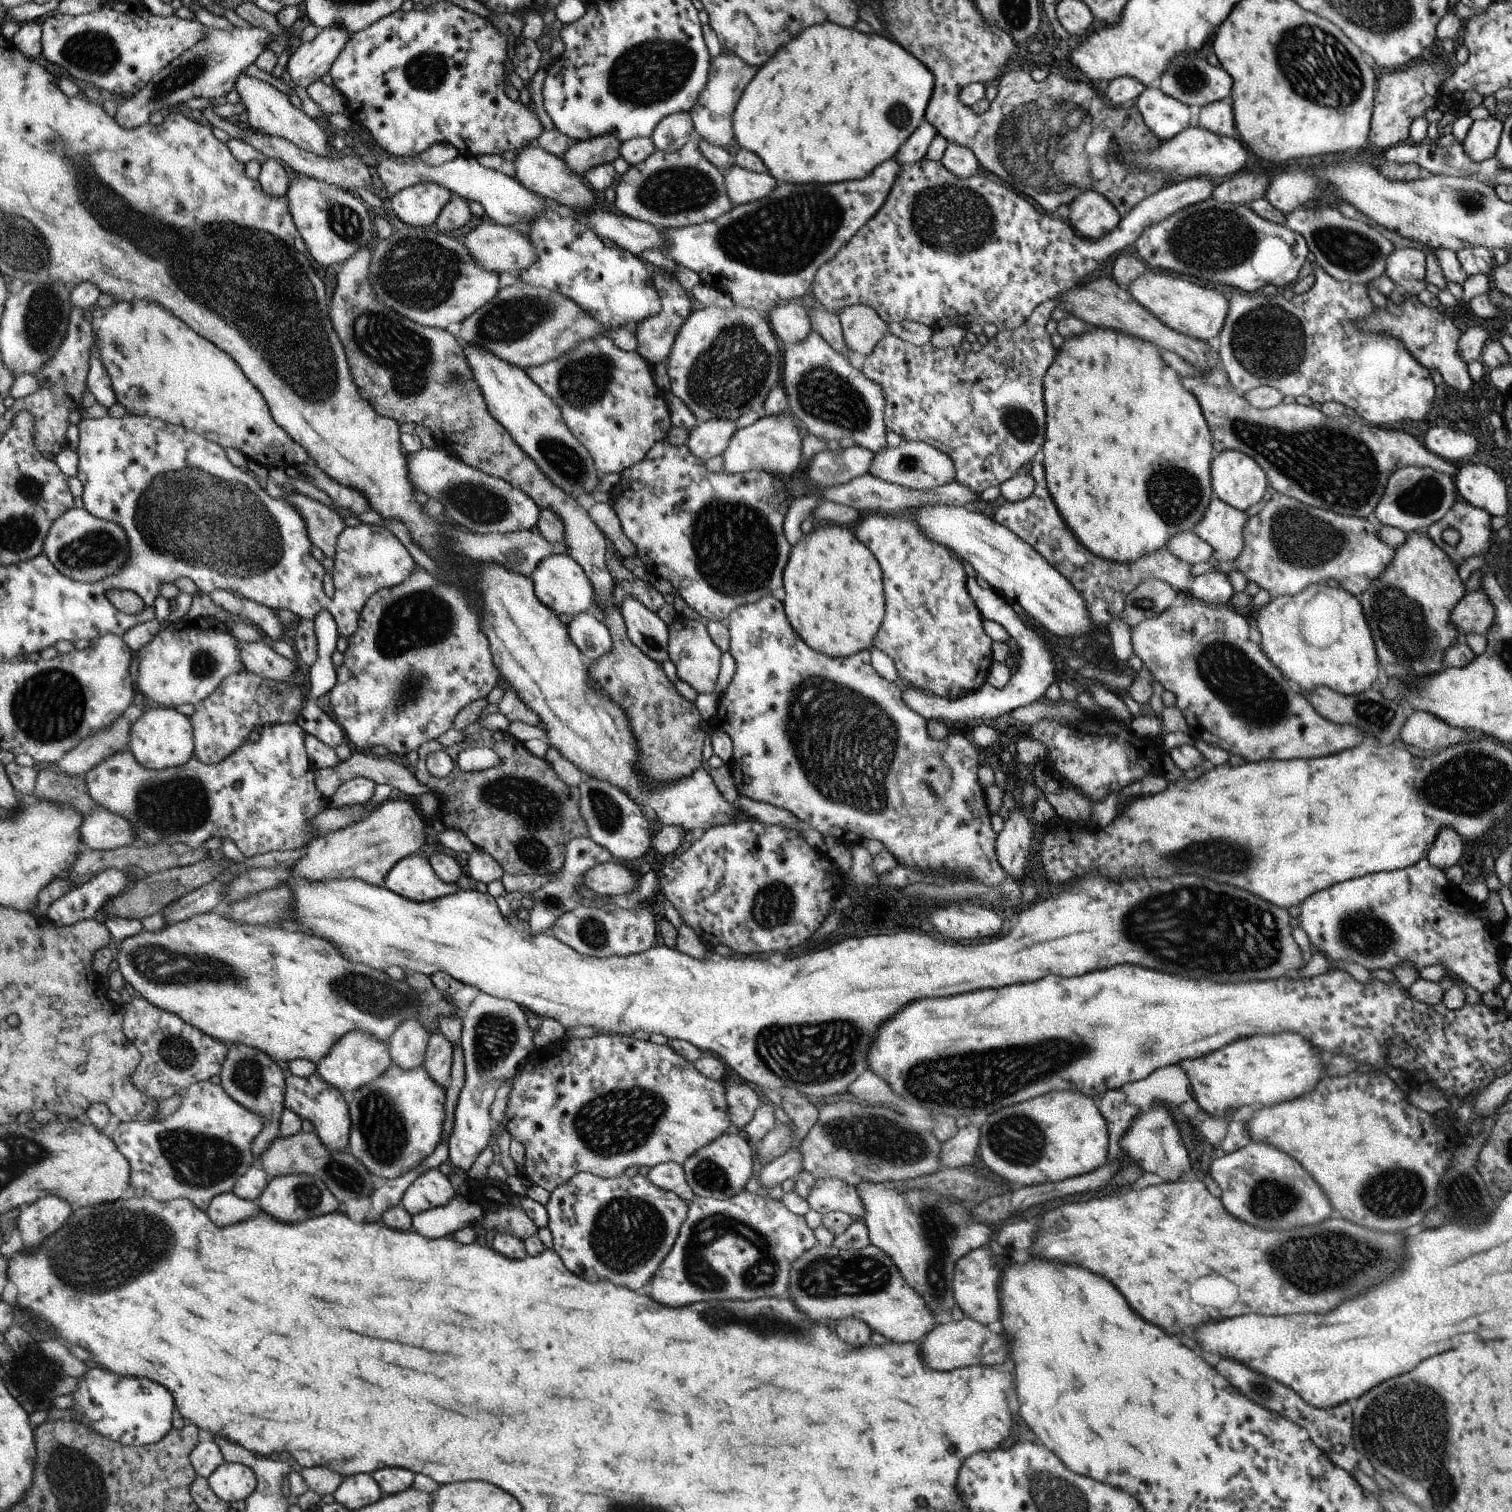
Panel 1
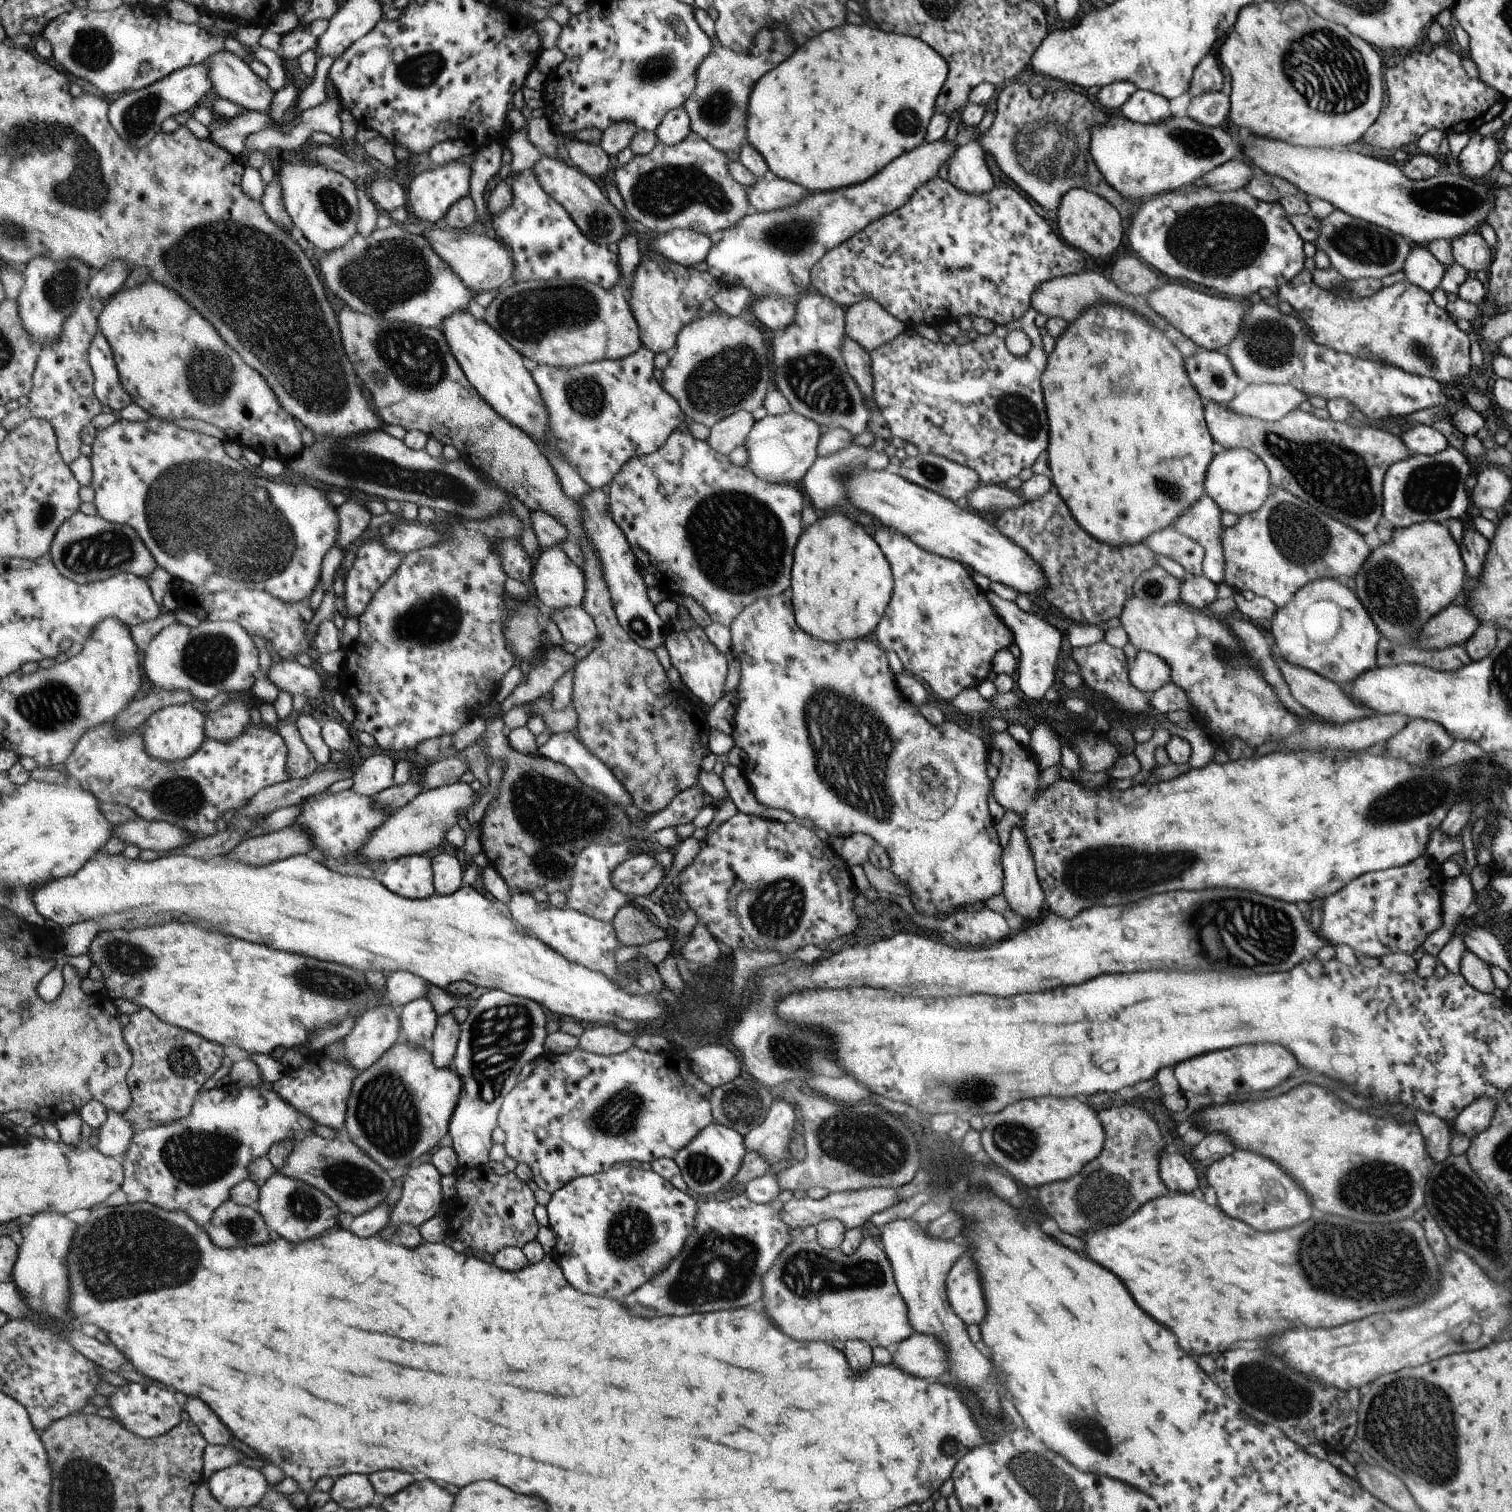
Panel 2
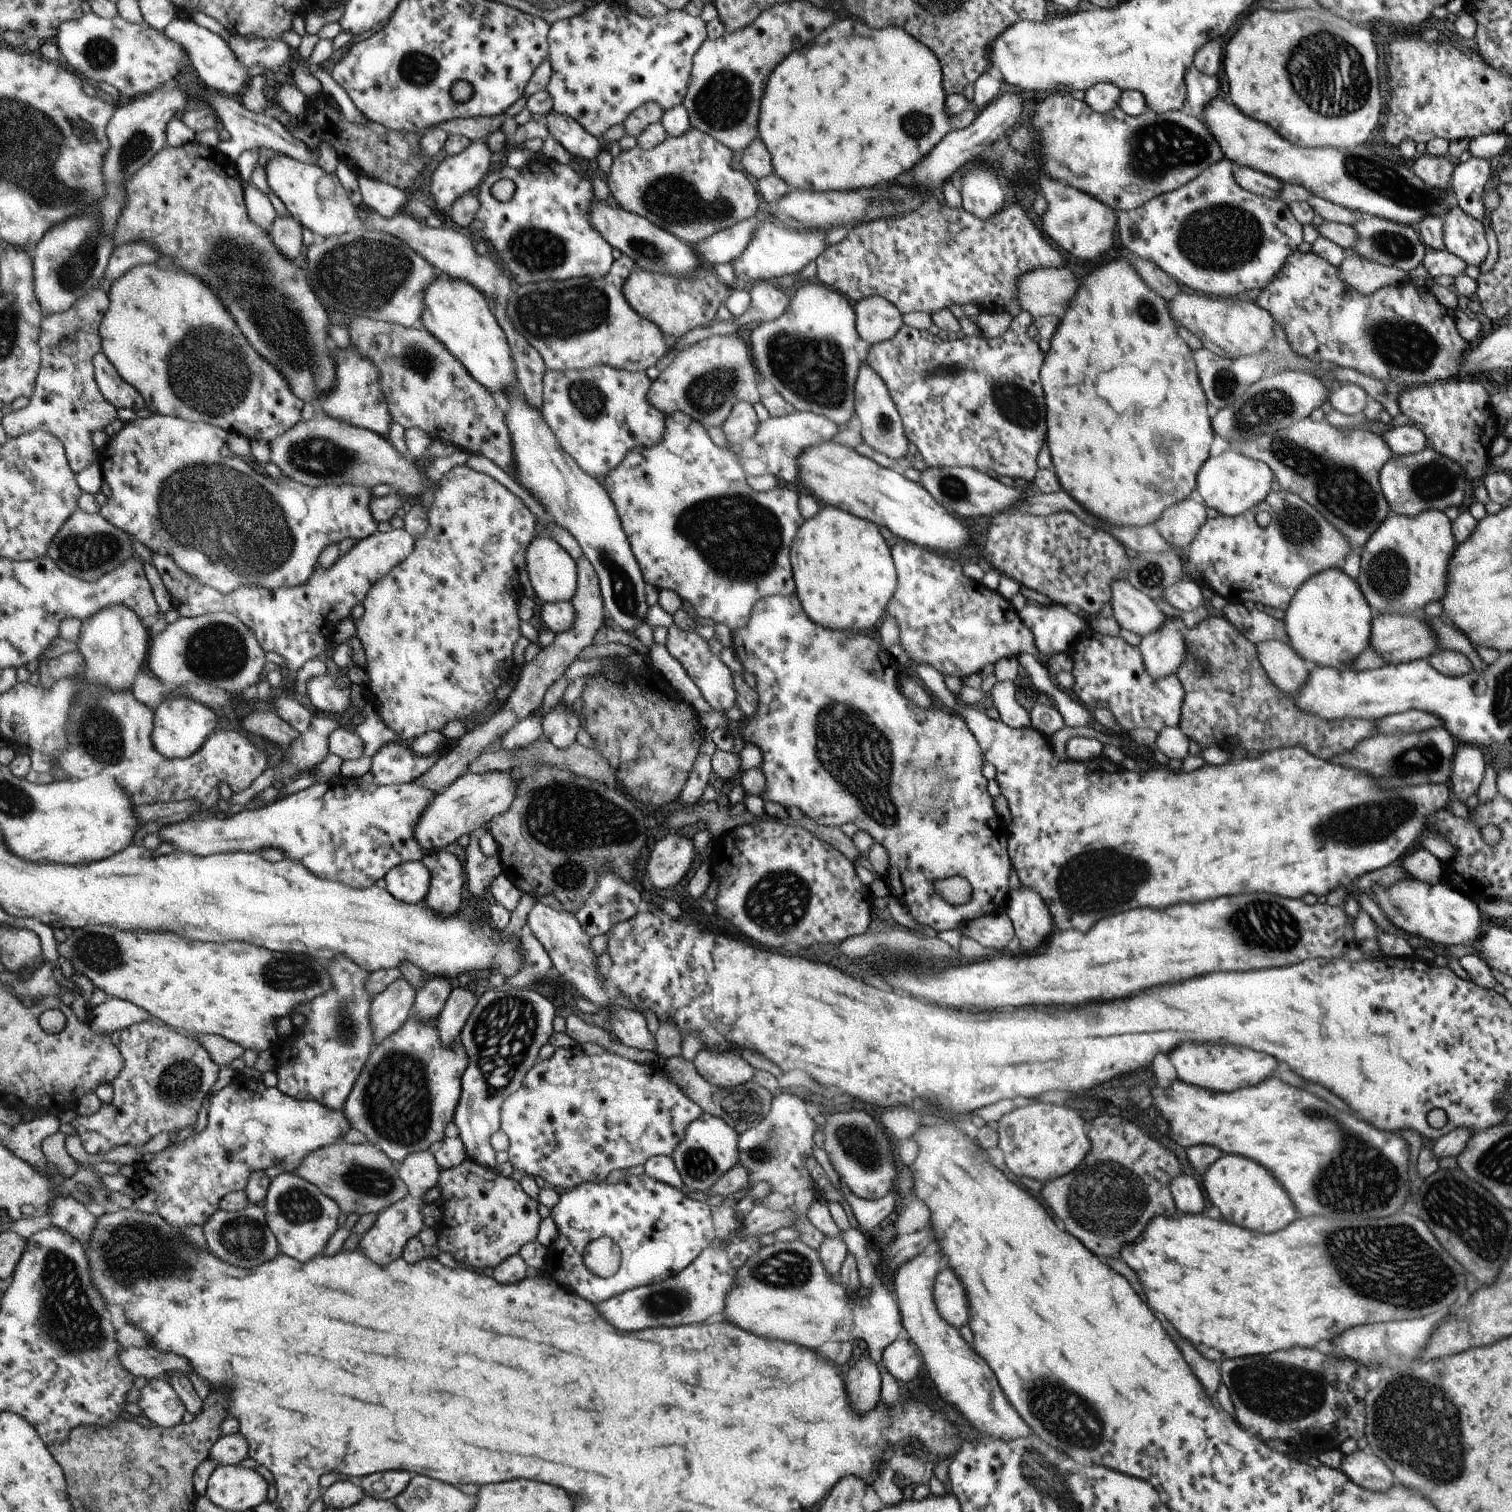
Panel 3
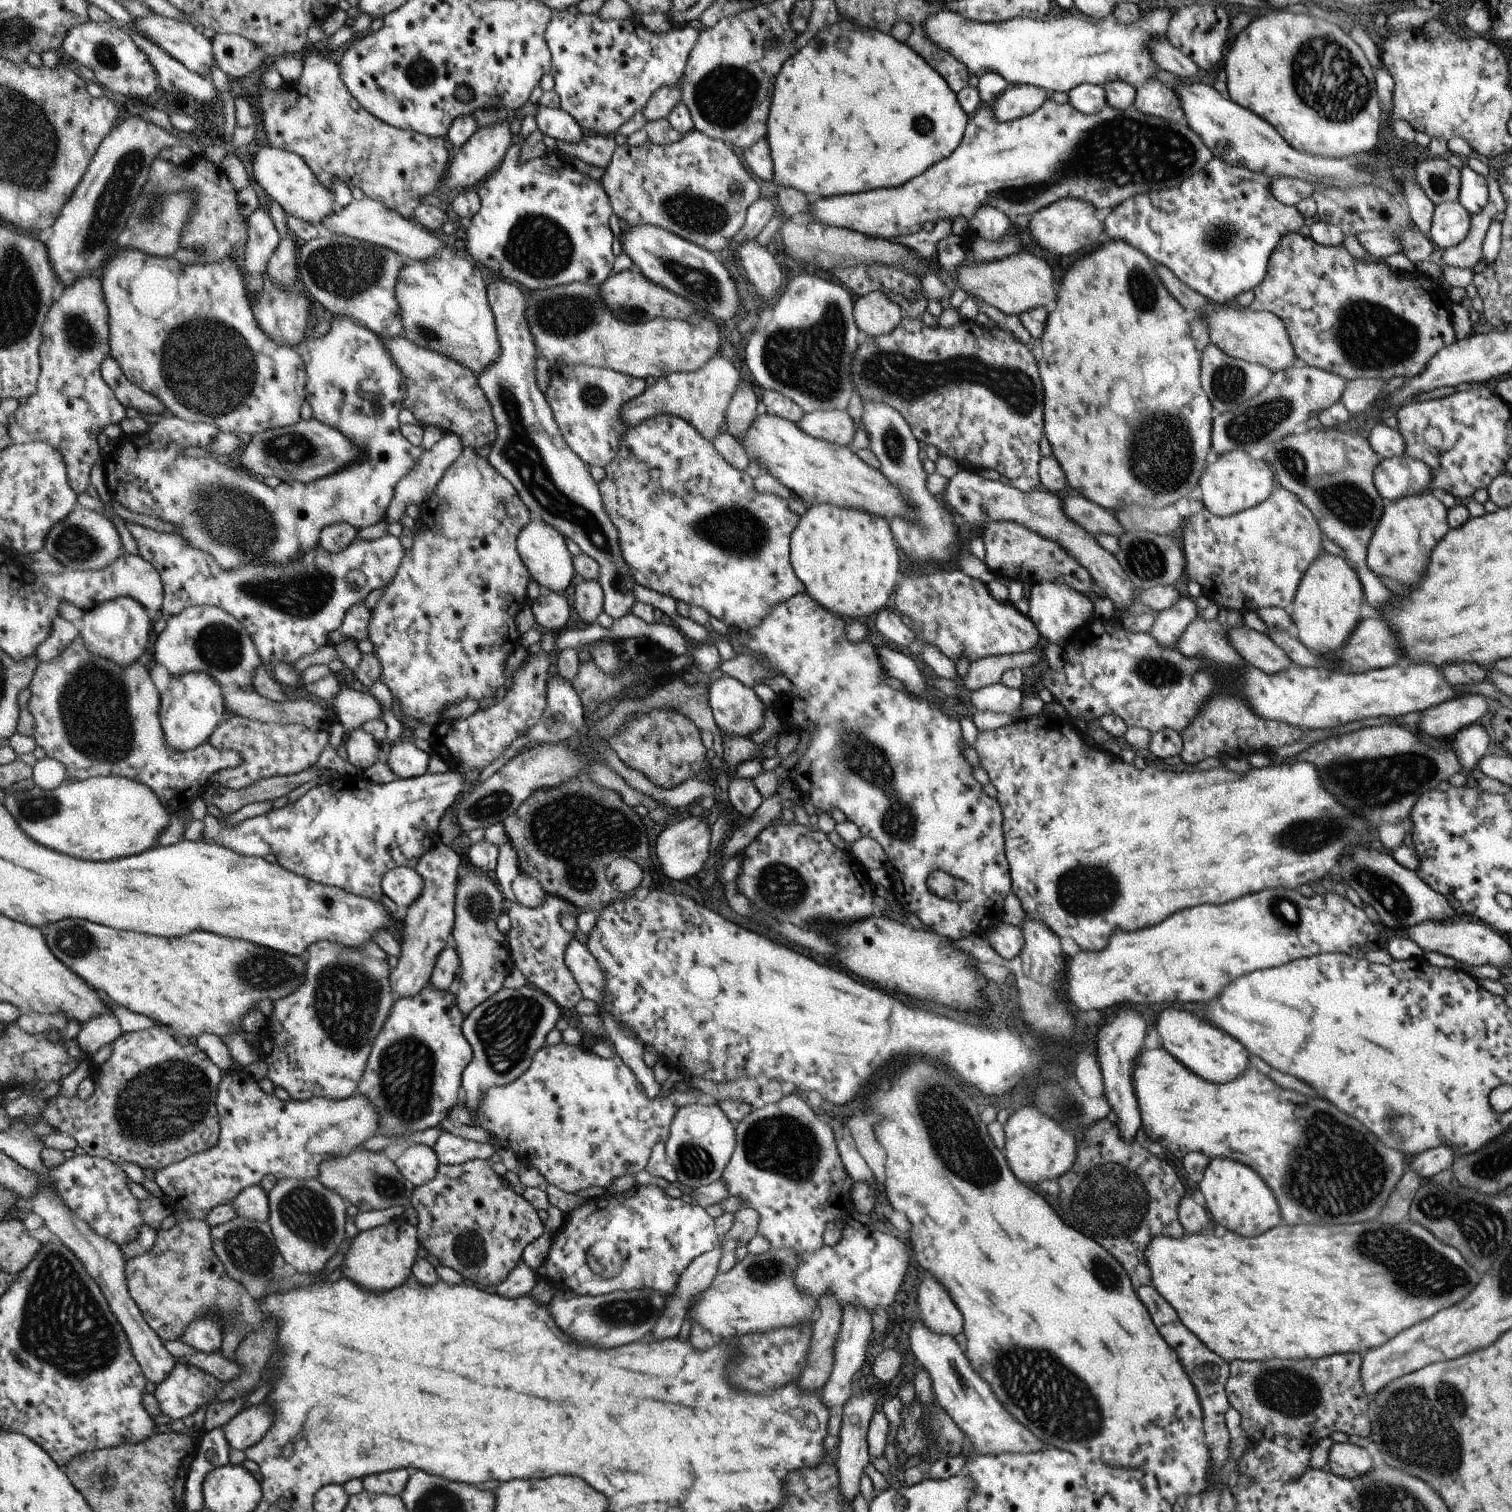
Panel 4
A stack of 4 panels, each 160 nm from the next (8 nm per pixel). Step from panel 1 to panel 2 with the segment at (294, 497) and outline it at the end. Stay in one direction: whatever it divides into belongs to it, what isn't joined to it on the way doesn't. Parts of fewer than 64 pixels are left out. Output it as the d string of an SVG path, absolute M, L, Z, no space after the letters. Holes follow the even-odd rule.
M350 499L337 508L339 530L338 540L334 540L334 545L340 545L345 550L345 555L350 543L354 542L368 528L371 515L362 499Z

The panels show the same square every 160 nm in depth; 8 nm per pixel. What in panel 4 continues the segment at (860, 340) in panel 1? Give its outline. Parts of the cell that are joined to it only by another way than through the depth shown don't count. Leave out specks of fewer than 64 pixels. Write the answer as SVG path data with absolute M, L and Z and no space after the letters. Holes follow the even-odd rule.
M874 291L858 298L855 308L857 327L865 332L868 337L877 337L892 332L901 322L900 306L890 300L885 292Z

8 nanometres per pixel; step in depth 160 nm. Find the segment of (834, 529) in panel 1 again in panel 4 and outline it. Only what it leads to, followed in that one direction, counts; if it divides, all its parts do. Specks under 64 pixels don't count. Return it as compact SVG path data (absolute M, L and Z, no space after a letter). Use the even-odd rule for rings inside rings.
M811 505L793 532L793 568L818 604L844 619L866 619L882 610L900 578L900 554L889 521L864 509Z

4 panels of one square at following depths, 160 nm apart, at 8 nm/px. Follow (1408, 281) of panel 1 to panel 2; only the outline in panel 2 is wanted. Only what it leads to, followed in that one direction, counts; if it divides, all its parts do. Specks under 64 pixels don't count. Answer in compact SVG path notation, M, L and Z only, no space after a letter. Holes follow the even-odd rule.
M1414 246L1402 271L1406 274L1406 280L1426 289L1430 294L1436 287L1440 287L1440 281L1446 272L1445 266L1426 246Z

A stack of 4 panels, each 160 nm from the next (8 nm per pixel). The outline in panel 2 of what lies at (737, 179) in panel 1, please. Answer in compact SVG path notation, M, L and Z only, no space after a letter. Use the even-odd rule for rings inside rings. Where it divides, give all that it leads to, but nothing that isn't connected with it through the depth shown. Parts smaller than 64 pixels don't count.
M778 177L770 182L757 180L746 190L758 211L777 211L793 207L810 194L809 189L802 185Z

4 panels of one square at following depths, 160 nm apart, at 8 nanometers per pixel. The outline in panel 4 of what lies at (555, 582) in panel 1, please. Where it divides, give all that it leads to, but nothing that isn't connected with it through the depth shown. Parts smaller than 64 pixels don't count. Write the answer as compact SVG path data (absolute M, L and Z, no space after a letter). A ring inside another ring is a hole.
M532 520L526 524L517 540L517 549L521 559L524 561L526 568L530 569L534 580L543 591L560 592L560 590L568 588L568 584L574 578L572 554L568 552L562 535L562 533L558 534L553 525Z

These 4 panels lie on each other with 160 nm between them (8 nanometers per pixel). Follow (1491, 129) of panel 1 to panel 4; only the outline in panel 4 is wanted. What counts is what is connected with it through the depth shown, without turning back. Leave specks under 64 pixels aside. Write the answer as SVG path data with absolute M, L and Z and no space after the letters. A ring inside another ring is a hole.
M1466 166L1461 169L1459 203L1471 214L1477 215L1488 204L1488 181Z

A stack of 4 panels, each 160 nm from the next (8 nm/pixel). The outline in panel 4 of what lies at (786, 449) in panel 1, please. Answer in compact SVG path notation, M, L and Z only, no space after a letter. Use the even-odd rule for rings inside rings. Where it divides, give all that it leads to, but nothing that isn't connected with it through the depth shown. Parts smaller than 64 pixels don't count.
M841 410L805 413L796 424L814 438L848 448L857 433L853 419L846 411Z

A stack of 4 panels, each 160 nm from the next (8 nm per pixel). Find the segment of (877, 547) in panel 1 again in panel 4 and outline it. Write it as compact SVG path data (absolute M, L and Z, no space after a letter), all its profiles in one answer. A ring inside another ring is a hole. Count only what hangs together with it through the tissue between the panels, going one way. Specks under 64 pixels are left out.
M923 567L925 576L903 576L895 592L896 610L910 618L910 628L920 635L924 645L935 644L954 664L958 659L966 657L969 664L976 659L998 654L1014 654L1014 652L1028 652L1036 649L1038 637L1041 635L1037 626L1027 615L1018 612L1012 602L998 602L989 591L987 583L966 576L961 570L951 570L942 567Z

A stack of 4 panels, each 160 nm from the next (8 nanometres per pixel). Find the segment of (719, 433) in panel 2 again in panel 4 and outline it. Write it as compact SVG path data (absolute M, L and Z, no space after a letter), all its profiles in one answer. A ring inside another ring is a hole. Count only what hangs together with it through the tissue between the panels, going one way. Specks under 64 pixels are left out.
M743 384L737 388L736 394L730 399L728 416L728 433L738 440L749 430L753 420L756 419L756 394L752 385Z

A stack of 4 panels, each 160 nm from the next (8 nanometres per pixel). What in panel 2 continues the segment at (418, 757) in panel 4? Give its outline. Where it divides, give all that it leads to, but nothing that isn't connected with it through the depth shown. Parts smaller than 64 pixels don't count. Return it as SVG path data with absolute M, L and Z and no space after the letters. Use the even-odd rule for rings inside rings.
M374 752L374 755L366 758L352 776L354 781L352 789L364 796L374 797L379 792L394 786L397 757L386 752Z

